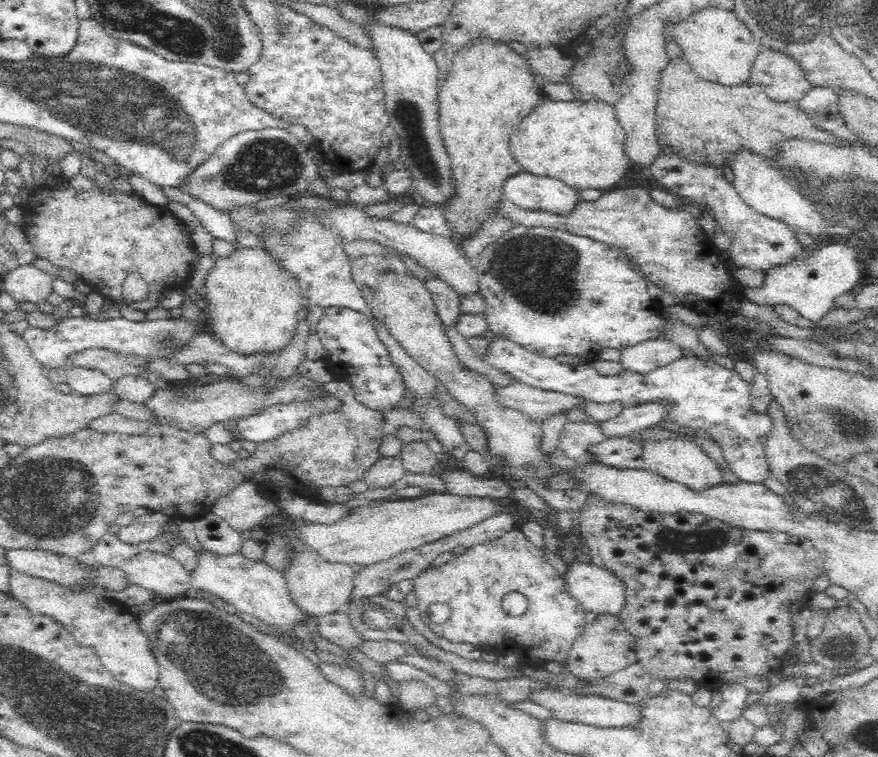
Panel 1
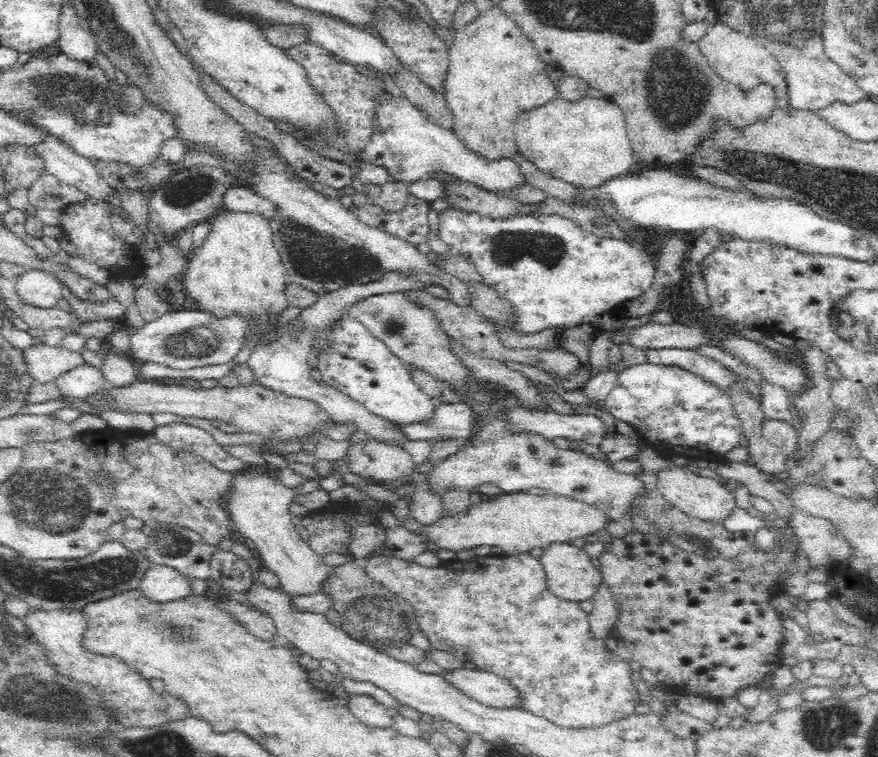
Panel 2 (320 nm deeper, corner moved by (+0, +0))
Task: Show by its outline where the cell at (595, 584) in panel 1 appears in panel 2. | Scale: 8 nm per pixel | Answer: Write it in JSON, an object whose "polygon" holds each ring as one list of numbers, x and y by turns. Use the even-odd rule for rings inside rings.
{"polygon":[[570,542,551,544,543,549,540,561,546,571,546,586,560,600,584,602,590,600,603,582,601,571,596,562,582,548,573,546]]}

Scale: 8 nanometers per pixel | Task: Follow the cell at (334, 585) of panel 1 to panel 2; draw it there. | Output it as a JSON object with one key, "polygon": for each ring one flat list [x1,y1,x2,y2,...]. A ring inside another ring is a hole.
{"polygon":[[258,469,236,473,233,489,225,497,225,508,236,530,254,543,254,553,278,577,281,588,289,595,310,596,324,588,337,567,326,564,322,555,304,542,292,523,290,502,300,492,284,486,277,477,264,474]]}

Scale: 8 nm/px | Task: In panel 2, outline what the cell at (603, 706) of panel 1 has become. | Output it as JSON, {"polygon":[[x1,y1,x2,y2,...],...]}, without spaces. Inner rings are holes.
{"polygon":[[460,668,444,677,468,697,494,709,522,709,525,699,521,690,507,680,482,670]]}

